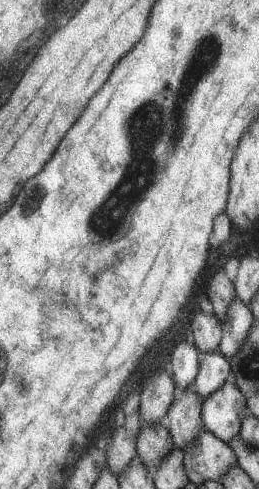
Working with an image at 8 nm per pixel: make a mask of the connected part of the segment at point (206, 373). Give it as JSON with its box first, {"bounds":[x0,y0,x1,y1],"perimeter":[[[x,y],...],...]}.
{"bounds":[192,351,233,400],"perimeter":[[[219,351],[204,354],[200,352],[200,370],[195,378],[192,389],[203,400],[211,393],[215,393],[223,384],[233,378],[232,367],[229,358]]]}

